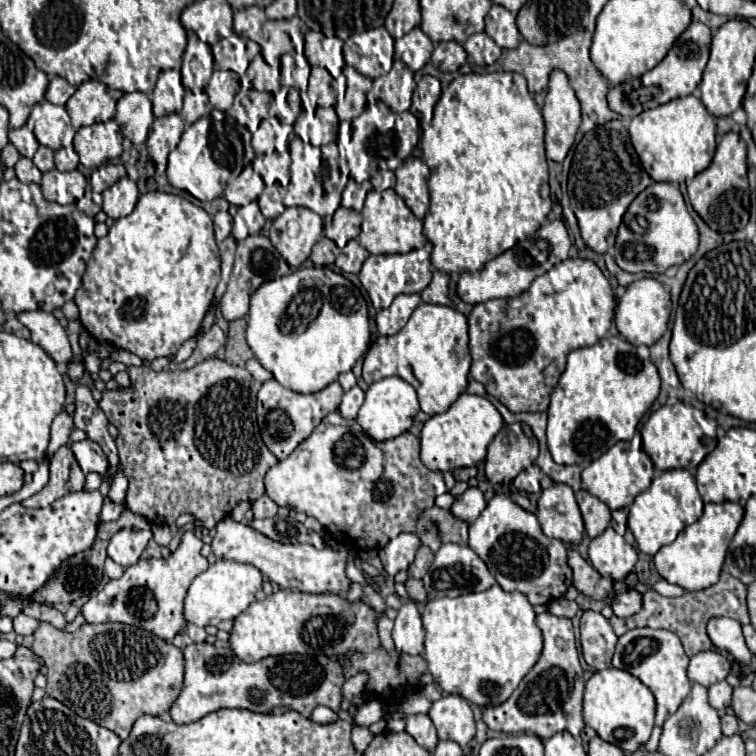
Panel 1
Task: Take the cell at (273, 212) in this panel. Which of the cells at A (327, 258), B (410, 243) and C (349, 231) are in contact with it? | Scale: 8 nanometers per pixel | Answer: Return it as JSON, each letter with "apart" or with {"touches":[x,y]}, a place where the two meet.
{"A":"apart","B":"apart","C":"apart"}

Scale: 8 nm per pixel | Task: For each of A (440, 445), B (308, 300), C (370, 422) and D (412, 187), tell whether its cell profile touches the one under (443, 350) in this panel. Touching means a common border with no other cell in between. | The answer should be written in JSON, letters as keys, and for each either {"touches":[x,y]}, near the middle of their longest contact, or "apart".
{"A":{"touches":[449,406]},"B":{"touches":[367,350]},"C":{"touches":[405,381]},"D":"apart"}

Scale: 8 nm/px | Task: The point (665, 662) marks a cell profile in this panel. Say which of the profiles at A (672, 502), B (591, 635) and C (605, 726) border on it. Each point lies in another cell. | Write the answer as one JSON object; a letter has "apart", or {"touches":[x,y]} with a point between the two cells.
{"A":"apart","B":{"touches":[613,652]},"C":{"touches":[644,684]}}

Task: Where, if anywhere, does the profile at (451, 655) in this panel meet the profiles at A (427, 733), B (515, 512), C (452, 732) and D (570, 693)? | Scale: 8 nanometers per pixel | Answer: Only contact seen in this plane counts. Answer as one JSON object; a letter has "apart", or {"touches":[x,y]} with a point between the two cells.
{"A":"apart","B":{"touches":[516,591]},"C":{"touches":[461,697]},"D":{"touches":[527,672]}}

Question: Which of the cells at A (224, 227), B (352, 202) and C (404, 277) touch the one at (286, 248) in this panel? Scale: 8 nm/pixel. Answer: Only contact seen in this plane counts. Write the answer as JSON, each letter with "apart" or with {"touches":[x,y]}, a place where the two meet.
{"A":"apart","B":"apart","C":"apart"}

